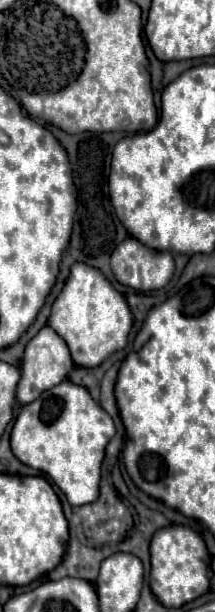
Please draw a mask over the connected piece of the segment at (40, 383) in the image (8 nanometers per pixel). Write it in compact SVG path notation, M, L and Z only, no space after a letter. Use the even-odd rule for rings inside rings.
M43 326L27 344L25 354L23 354L23 362L21 362L21 380L17 384L17 400L21 404L29 404L33 402L41 392L49 390L51 386L59 384L61 380L65 380L73 368L73 360L69 356L69 348L65 344L65 340L61 340L61 336L57 336L57 332L53 332L53 328Z

